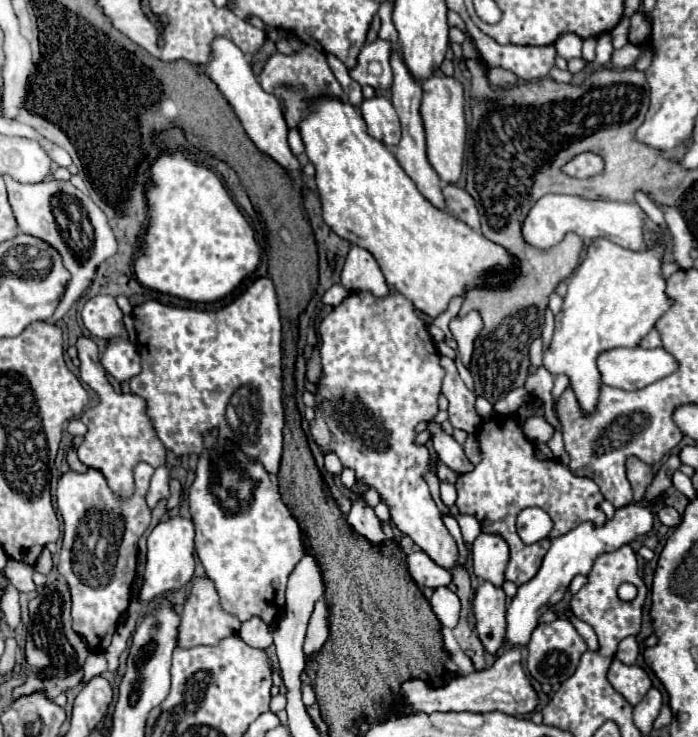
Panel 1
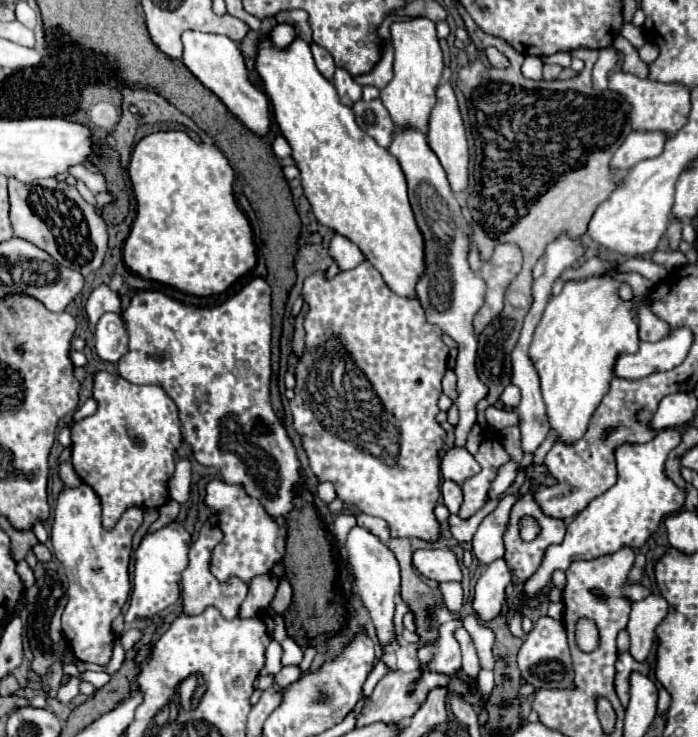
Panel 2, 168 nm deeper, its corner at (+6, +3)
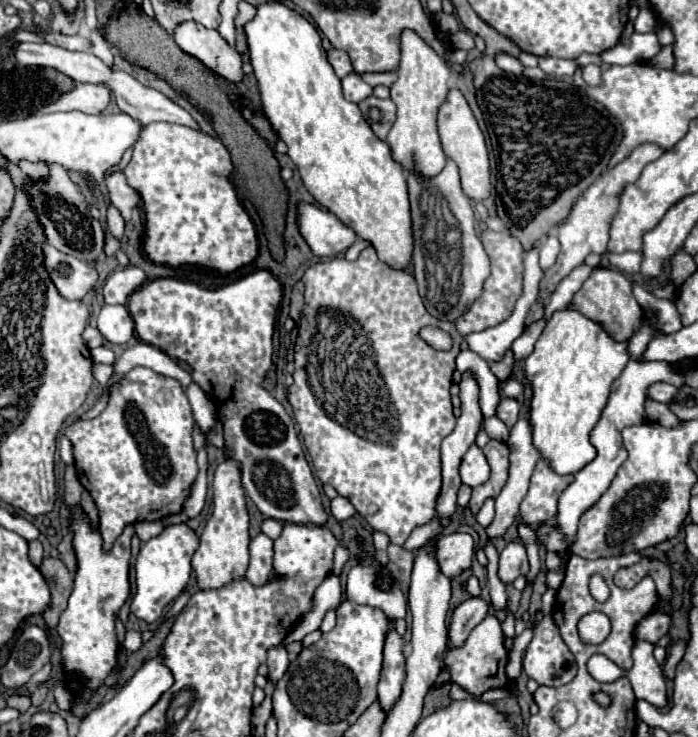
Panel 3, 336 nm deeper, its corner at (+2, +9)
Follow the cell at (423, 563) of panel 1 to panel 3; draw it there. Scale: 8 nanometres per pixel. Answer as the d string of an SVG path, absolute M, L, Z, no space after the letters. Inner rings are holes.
M453 532L437 540L437 562L441 562L441 572L449 578L459 576L471 566L475 558L475 542L471 534Z

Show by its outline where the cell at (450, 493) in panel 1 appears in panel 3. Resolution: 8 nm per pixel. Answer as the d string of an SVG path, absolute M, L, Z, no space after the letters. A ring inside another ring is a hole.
M429 522L425 526L419 526L417 530L413 530L413 534L407 538L407 542L403 544L405 550L415 550L421 548L425 542L429 542L429 534L433 534L433 530L437 530L437 522Z

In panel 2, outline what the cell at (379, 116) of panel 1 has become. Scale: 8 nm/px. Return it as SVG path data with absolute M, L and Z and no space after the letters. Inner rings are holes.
M379 98L371 100L371 102L355 102L353 106L355 112L355 120L359 124L361 130L365 130L379 146L389 148L393 132L395 132L395 124L387 112L387 108L383 106L383 102Z

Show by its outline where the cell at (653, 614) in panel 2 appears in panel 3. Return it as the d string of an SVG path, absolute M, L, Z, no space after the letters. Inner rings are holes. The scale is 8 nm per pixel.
M637 640L633 648L633 668L627 672L637 698L653 704L655 708L667 706L665 676L657 660L653 658L653 644Z

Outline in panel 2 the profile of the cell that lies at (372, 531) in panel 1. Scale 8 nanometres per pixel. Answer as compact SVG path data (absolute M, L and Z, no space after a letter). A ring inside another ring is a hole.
M353 526L345 540L347 552L349 552L349 564L353 570L353 586L355 592L361 596L365 608L369 610L373 624L377 628L377 636L383 646L381 660L389 666L389 670L395 668L395 650L397 642L393 636L393 610L395 610L395 594L399 592L399 564L393 556L393 552L367 528Z

